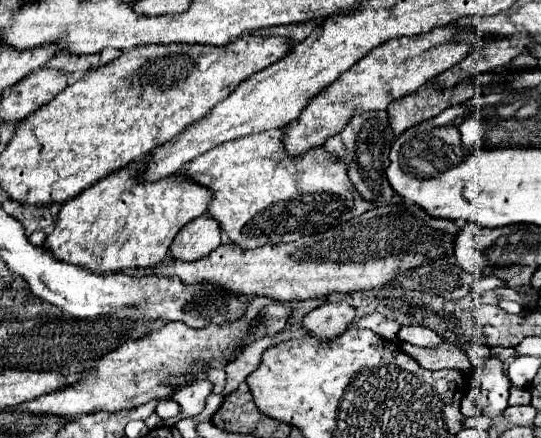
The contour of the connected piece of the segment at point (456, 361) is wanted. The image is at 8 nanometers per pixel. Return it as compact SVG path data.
M400 342L400 348L408 356L412 356L422 368L428 368L428 370L456 368L456 370L462 370L466 376L474 371L470 360L466 358L466 354L460 352L450 342L440 342L436 348L418 348L418 346L412 346L408 342Z

